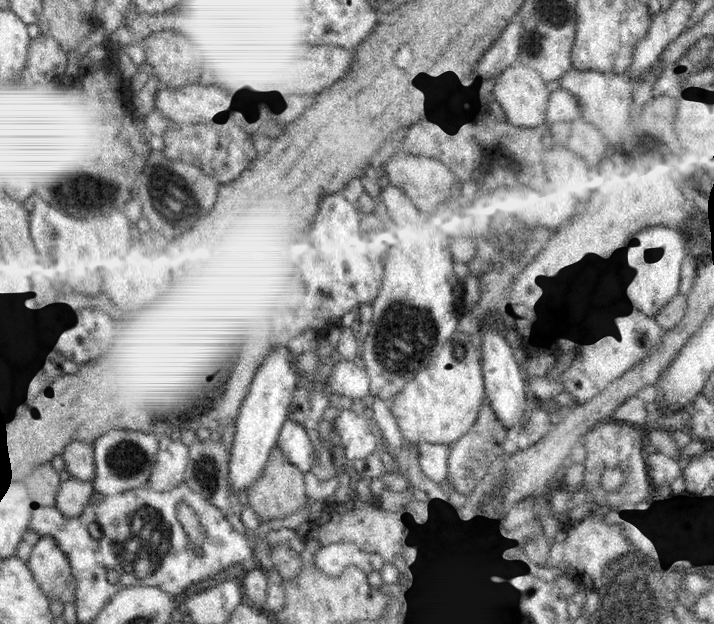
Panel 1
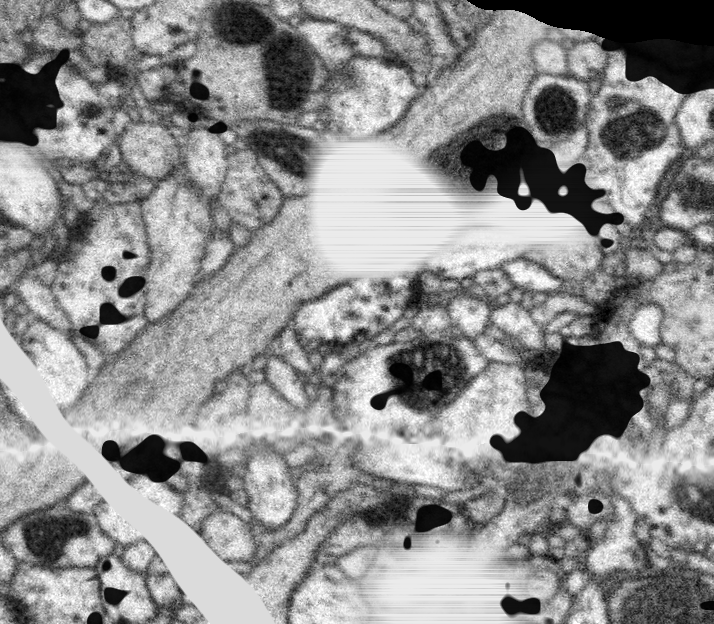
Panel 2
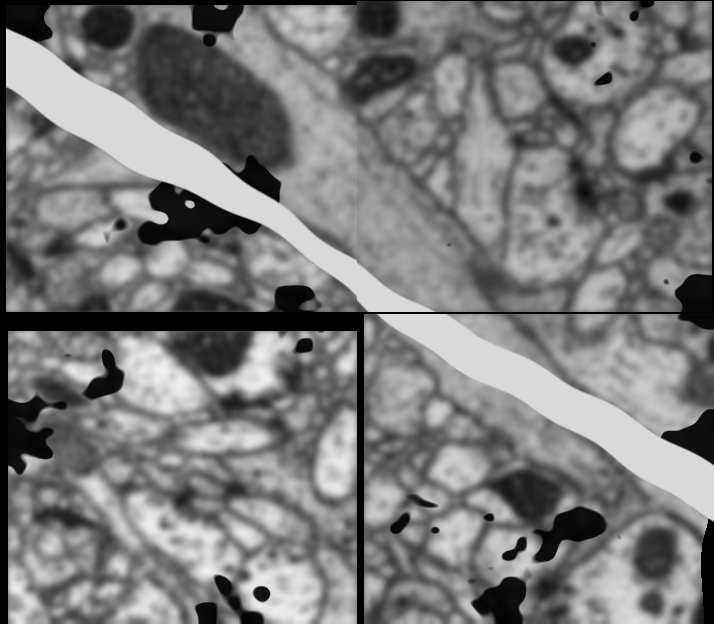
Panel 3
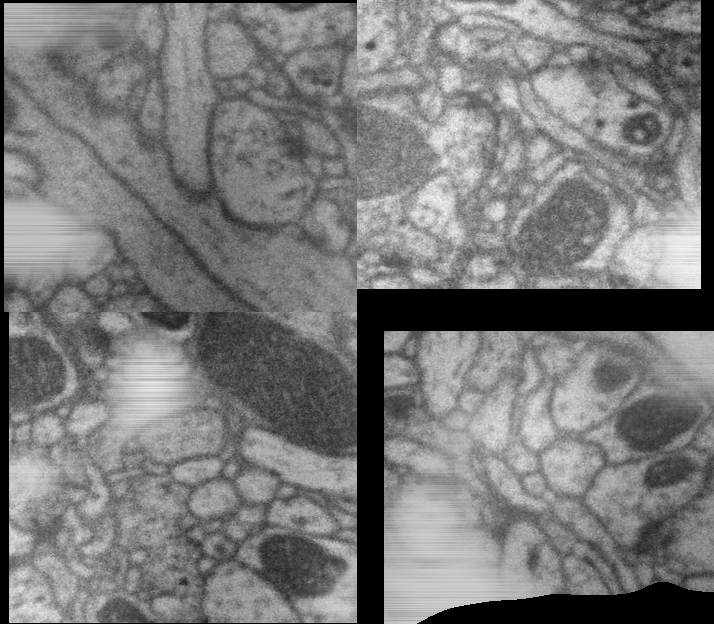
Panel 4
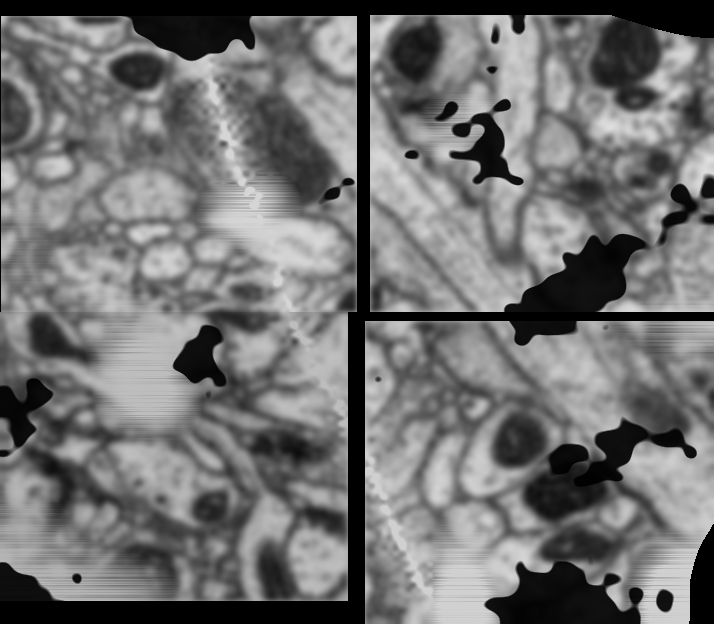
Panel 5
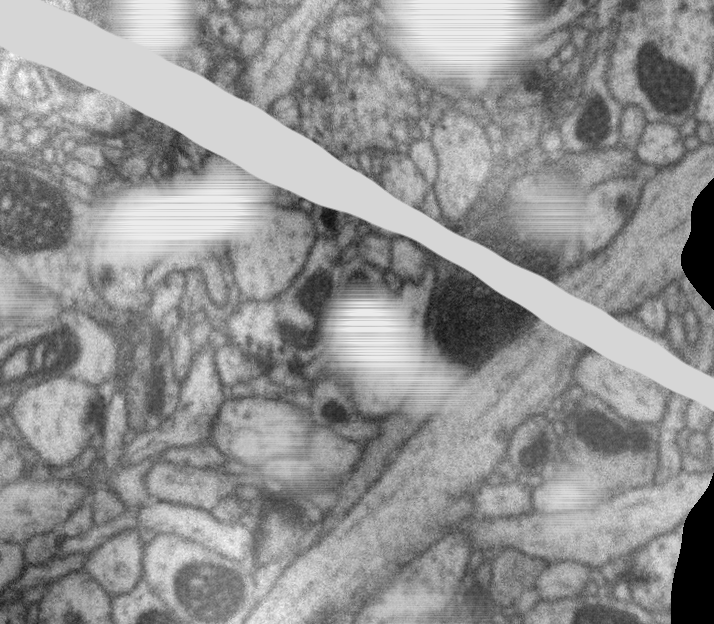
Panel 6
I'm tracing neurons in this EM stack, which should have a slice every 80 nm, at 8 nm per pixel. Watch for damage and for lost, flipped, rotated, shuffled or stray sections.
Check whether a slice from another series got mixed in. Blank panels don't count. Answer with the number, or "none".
none

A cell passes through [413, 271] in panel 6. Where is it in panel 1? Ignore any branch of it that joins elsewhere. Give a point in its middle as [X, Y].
[346, 378]

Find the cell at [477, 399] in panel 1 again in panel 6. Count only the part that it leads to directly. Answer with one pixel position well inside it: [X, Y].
[266, 245]

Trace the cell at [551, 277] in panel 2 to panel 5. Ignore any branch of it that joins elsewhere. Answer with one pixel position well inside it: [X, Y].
[141, 234]

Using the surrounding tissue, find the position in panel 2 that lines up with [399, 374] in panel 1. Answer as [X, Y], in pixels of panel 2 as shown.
[466, 374]

